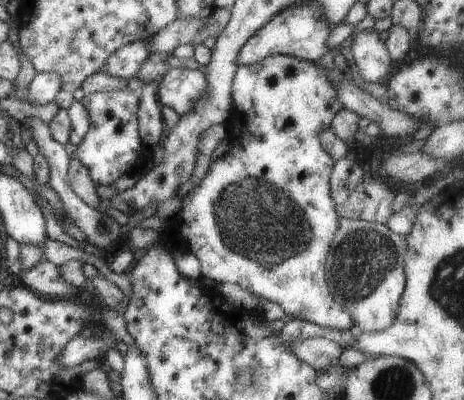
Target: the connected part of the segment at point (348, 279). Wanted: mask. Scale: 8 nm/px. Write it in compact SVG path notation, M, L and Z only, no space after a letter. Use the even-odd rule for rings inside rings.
M340 217L338 231L335 233L324 262L325 278L332 297L353 317L354 329L357 332L381 332L392 325L400 309L401 297L406 287L406 254L405 236L393 233L386 224Z

